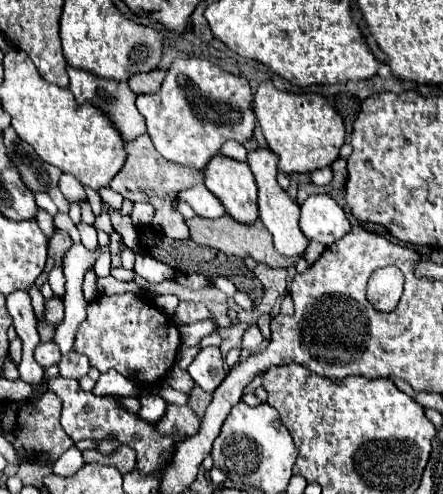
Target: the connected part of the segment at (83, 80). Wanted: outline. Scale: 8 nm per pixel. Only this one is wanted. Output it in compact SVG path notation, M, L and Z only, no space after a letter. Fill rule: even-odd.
M67 67L67 73L69 73L69 79L71 79L69 89L75 95L75 101L77 103L91 103L97 109L101 109L109 117L109 121L115 125L115 129L121 131L119 135L125 137L123 139L125 143L135 141L135 137L147 133L143 115L135 107L135 97L137 95L131 93L127 83L117 83L117 81L111 81L111 79L101 79L101 77L95 77L93 73L83 73L81 69L73 69L73 67Z

